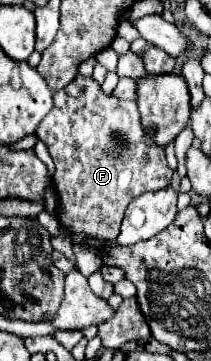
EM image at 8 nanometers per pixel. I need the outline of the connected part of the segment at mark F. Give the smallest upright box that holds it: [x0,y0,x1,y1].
[35,75,173,243]

